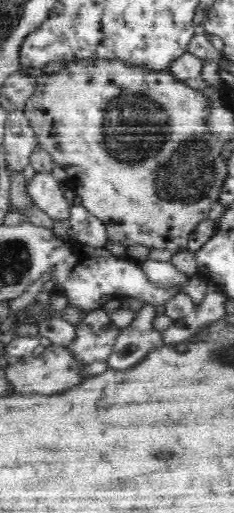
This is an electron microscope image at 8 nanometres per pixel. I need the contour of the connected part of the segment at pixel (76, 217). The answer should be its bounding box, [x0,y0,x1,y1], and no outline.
[69,205,108,248]

